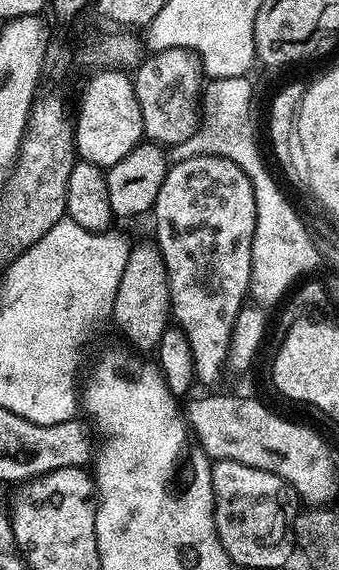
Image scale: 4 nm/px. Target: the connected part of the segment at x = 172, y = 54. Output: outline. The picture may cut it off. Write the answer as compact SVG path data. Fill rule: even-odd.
M167 48L154 52L137 64L132 80L135 97L139 101L139 113L143 113L146 140L158 145L176 145L198 134L203 70L201 58L196 52L191 48Z

